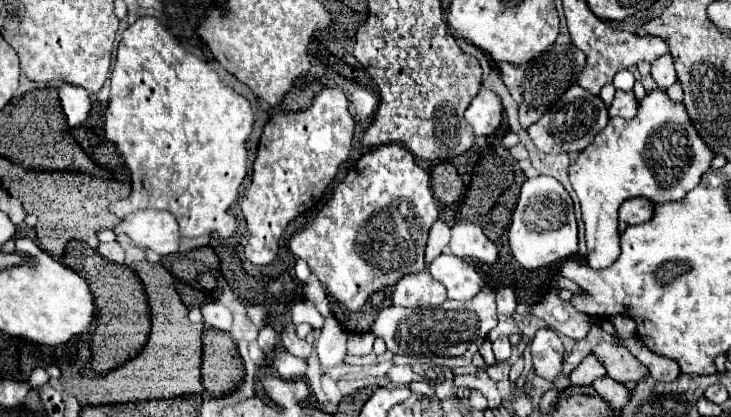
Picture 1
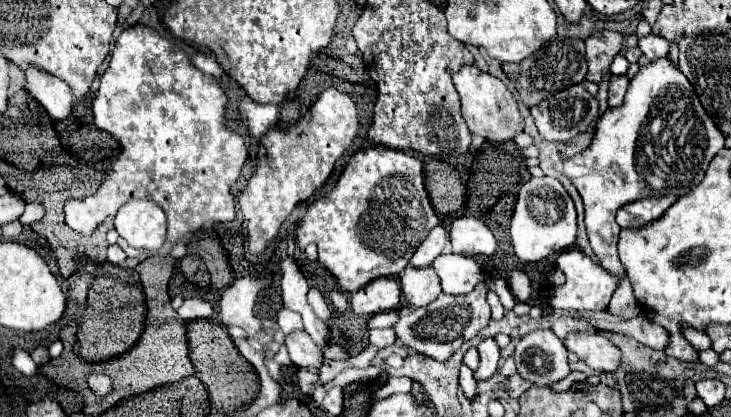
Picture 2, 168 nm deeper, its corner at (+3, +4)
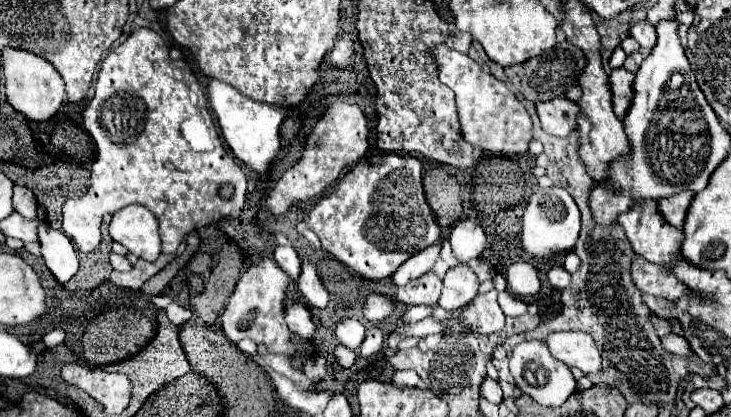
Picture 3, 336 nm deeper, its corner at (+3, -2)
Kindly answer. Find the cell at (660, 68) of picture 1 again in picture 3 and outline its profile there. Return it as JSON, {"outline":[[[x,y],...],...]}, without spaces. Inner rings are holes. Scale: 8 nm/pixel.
{"outline":[[[647,21],[635,23],[635,25],[631,27],[629,35],[631,35],[643,49],[647,49],[647,51],[651,51],[651,49],[655,47],[655,43],[657,43],[657,33],[655,33],[655,29],[653,29]]]}

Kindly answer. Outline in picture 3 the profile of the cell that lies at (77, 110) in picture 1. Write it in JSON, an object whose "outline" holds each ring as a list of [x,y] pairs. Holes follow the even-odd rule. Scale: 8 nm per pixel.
{"outline":[[[21,49],[3,51],[3,69],[5,69],[5,95],[13,109],[27,115],[31,121],[49,121],[65,99],[65,85],[61,75],[45,59],[31,55]]]}

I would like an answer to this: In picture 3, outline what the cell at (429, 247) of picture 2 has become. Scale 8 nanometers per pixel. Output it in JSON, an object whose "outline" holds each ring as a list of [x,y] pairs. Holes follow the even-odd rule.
{"outline":[[[435,243],[423,251],[419,251],[417,255],[413,255],[411,259],[407,259],[407,263],[403,263],[403,267],[399,267],[399,271],[395,271],[393,275],[393,281],[401,287],[401,285],[407,285],[411,279],[431,271],[431,267],[435,265],[437,257],[439,257],[439,251],[441,251],[441,245]]]}

